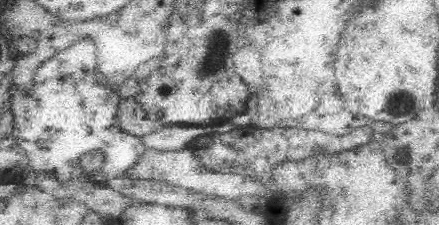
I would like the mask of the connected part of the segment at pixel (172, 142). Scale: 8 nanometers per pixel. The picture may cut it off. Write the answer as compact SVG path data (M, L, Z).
M161 126L154 132L139 138L146 145L147 150L180 150L189 148L197 137L207 135L213 129L216 128L213 126Z

